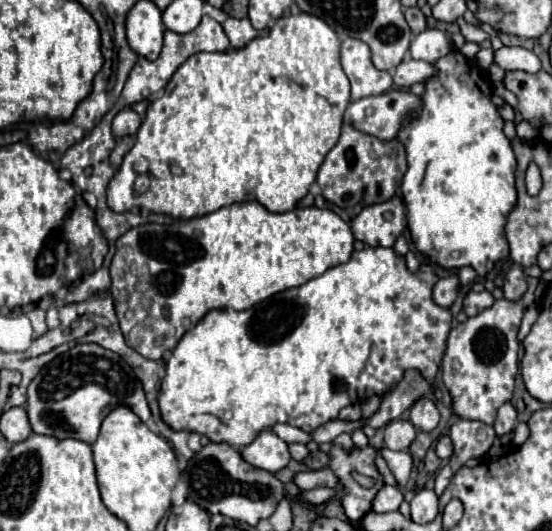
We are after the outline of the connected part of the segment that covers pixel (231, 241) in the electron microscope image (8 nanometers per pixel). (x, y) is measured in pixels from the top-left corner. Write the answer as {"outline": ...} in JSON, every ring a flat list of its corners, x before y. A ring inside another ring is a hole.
{"outline":[[258,201,232,203,188,221,182,219,172,225,146,223,128,229,116,241,116,253,110,263,110,295,126,343,148,359,162,359,162,353,174,349,180,337,208,311,226,307,244,311,284,289,298,287,322,275,326,269,346,263,352,255,352,243,354,235,350,225,330,209,296,207,286,213,270,213]]}

